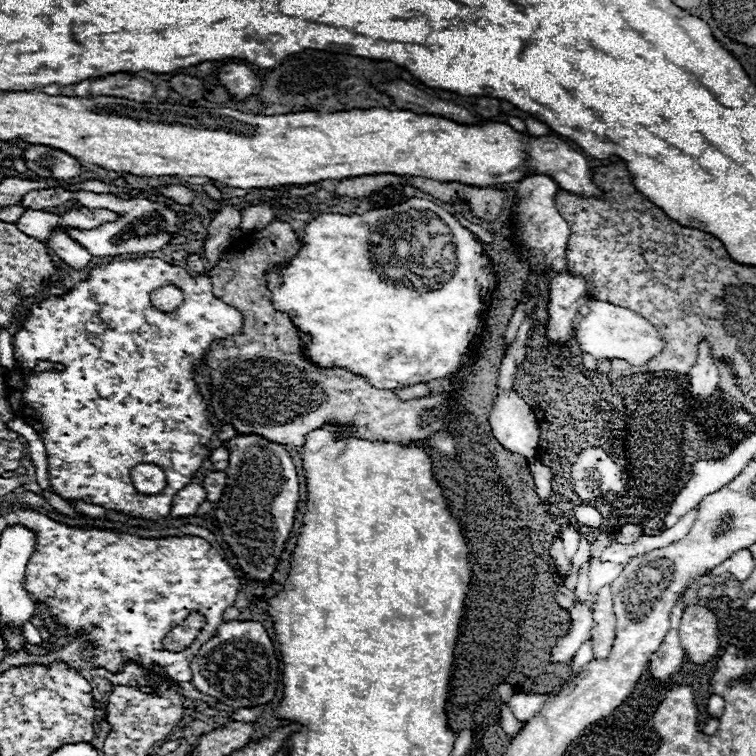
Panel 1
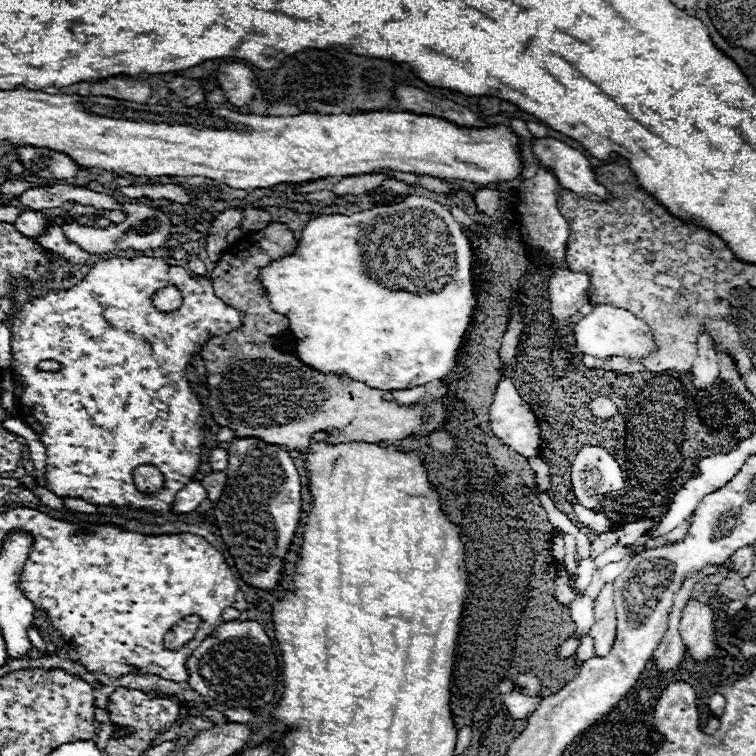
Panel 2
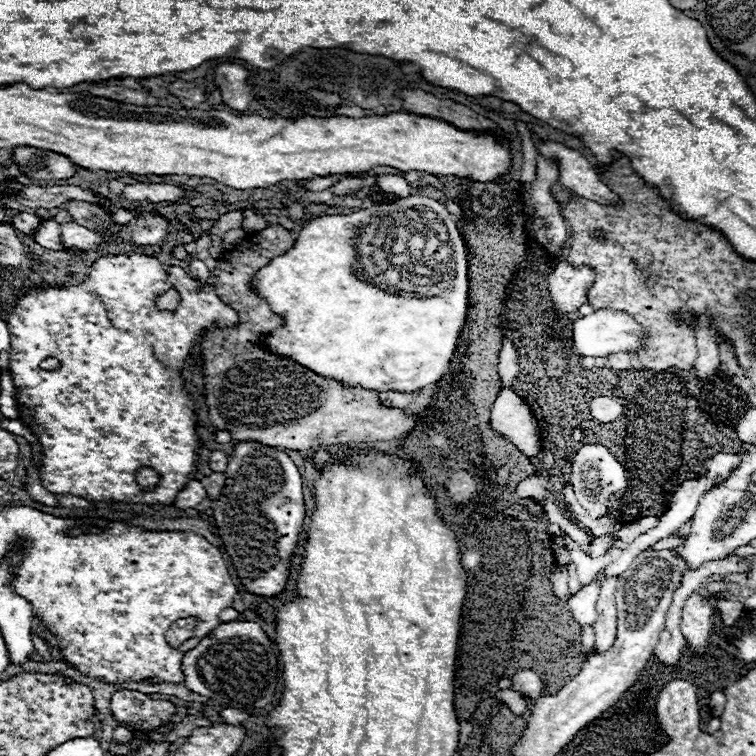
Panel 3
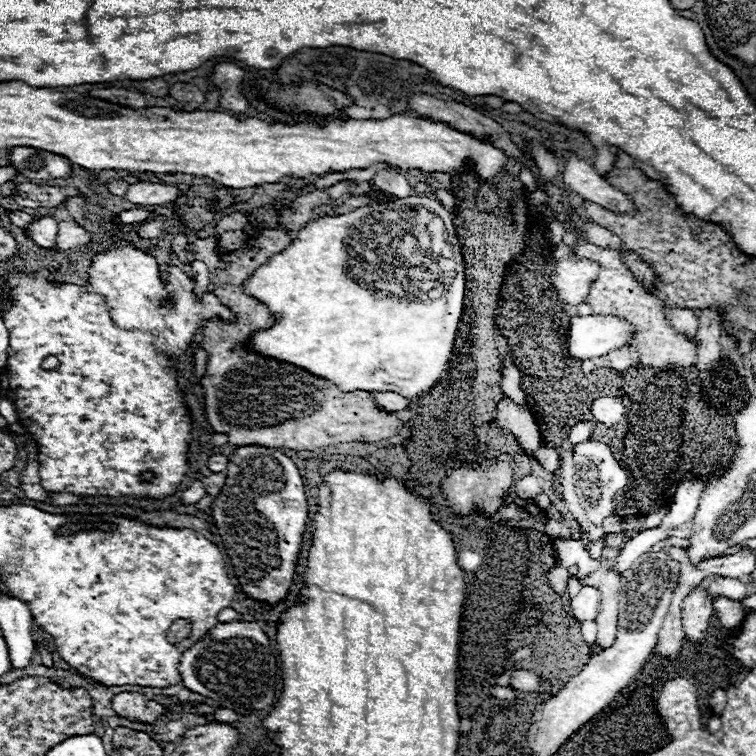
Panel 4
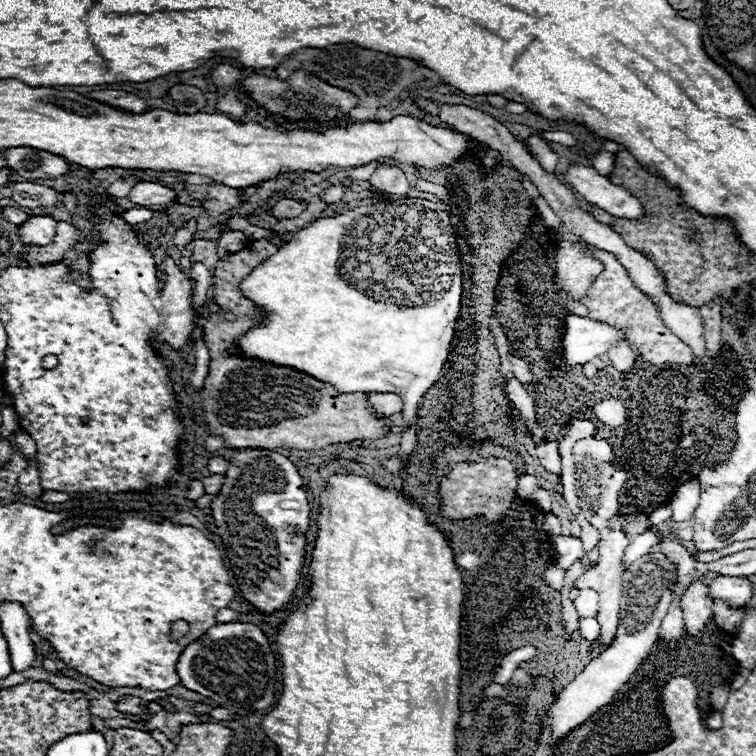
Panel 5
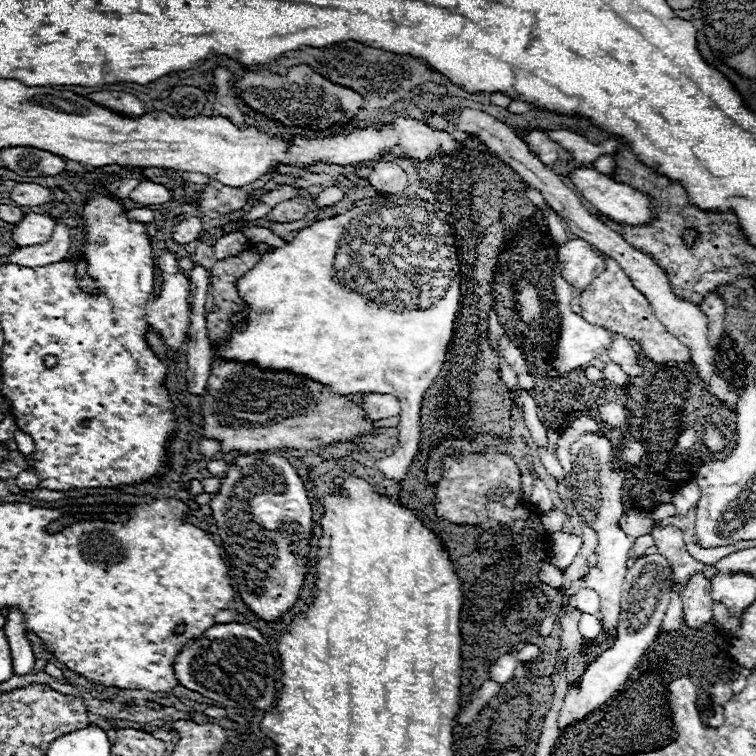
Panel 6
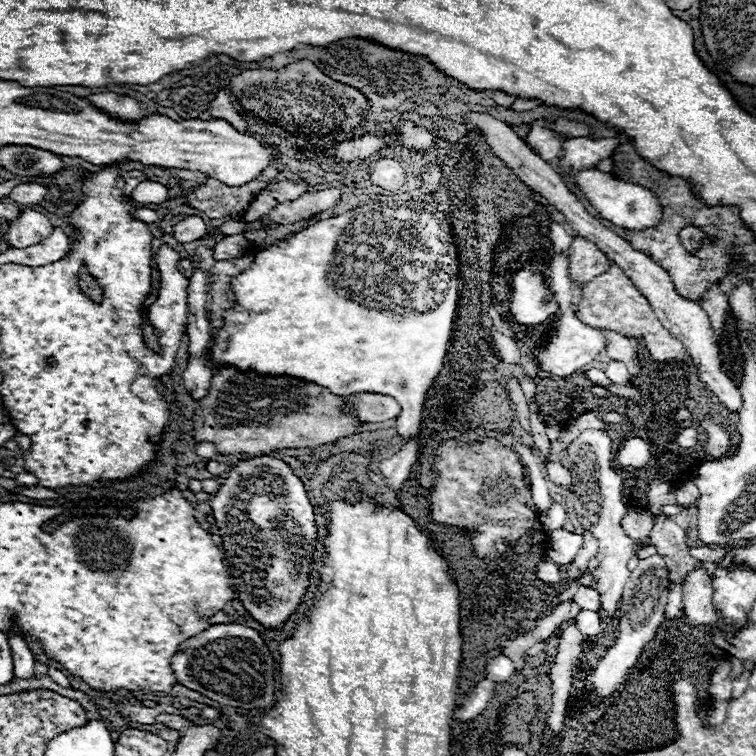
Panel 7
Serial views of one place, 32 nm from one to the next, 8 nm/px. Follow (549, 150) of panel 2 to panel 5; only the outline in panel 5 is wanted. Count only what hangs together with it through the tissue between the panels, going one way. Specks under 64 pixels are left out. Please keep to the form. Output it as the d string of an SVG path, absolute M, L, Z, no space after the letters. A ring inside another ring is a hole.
M584 164L570 166L564 180L590 204L598 206L600 210L606 210L616 218L628 218L628 220L644 218L646 210L638 196L634 196L624 186L612 184L610 178L600 176L590 166L584 166Z

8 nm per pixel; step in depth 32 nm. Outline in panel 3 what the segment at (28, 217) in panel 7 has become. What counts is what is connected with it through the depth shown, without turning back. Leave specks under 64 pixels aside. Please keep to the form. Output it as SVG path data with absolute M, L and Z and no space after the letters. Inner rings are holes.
M44 218L44 220L38 224L38 228L36 228L36 232L32 234L32 238L34 238L36 244L40 244L40 246L44 246L44 248L64 250L64 248L60 246L60 226L58 226L58 222L54 222L52 218Z

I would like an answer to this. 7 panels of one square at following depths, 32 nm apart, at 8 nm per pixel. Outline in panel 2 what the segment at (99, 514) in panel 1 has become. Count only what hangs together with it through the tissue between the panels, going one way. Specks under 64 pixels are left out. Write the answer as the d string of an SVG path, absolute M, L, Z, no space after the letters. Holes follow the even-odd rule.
M66 496L66 498L62 498L62 500L64 500L66 508L70 508L70 510L76 510L76 512L86 512L86 514L94 514L94 512L98 512L98 508L96 508L94 504L86 502L86 500L82 500L82 498L72 498L72 496Z

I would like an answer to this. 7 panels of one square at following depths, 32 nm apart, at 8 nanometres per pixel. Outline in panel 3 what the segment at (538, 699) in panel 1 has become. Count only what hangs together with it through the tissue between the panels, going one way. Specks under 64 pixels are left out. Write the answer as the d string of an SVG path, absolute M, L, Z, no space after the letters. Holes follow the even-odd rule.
M498 688L496 696L502 698L502 702L504 702L516 716L520 716L520 714L528 708L528 702L526 702L518 692L514 692L514 690L500 690L500 688Z

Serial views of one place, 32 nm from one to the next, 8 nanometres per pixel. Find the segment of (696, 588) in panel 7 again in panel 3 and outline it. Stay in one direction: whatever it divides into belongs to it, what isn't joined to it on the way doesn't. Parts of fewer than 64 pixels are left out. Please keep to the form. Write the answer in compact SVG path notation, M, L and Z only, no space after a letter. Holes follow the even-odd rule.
M694 592L682 608L682 634L696 656L706 654L708 636L712 630L712 614L714 608L708 598Z

